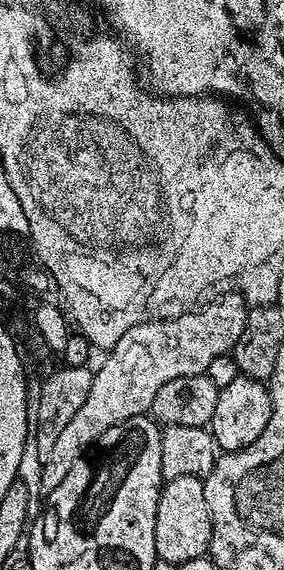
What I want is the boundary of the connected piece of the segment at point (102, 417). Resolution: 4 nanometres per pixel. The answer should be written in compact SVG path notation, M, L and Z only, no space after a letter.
M226 298L226 301L218 302L218 305L211 305L210 309L205 310L207 314L211 312L211 322L201 322L201 320L195 320L195 317L187 317L185 320L179 317L179 330L175 324L173 332L183 334L183 338L165 338L165 352L157 352L157 356L155 356L155 352L153 352L153 356L151 356L151 352L109 352L104 357L106 358L104 362L100 364L99 370L97 366L93 373L93 384L89 384L89 396L85 396L85 404L81 404L80 410L73 415L73 420L69 420L68 426L62 430L60 438L55 441L53 456L49 456L49 460L43 464L41 490L50 492L53 488L57 488L57 484L61 484L61 480L65 480L65 476L69 476L69 468L73 468L73 464L77 464L77 460L95 445L95 441L101 435L109 432L109 428L138 414L147 414L153 404L153 396L157 396L157 392L165 384L169 384L169 380L177 380L177 376L205 374L213 360L234 351L237 340L245 328L246 311L240 306L239 298Z

